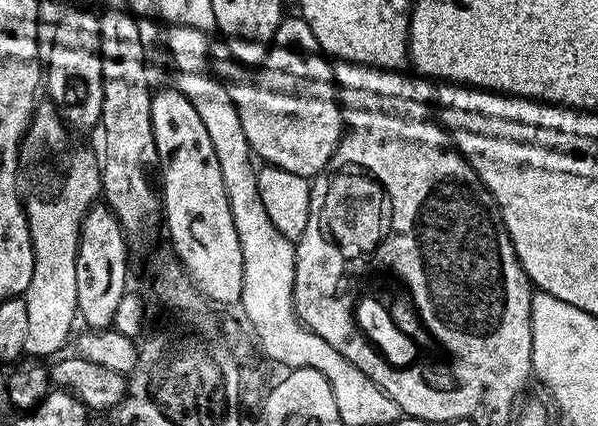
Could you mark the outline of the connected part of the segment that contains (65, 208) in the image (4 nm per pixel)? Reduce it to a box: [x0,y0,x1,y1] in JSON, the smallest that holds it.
[21,103,101,359]

